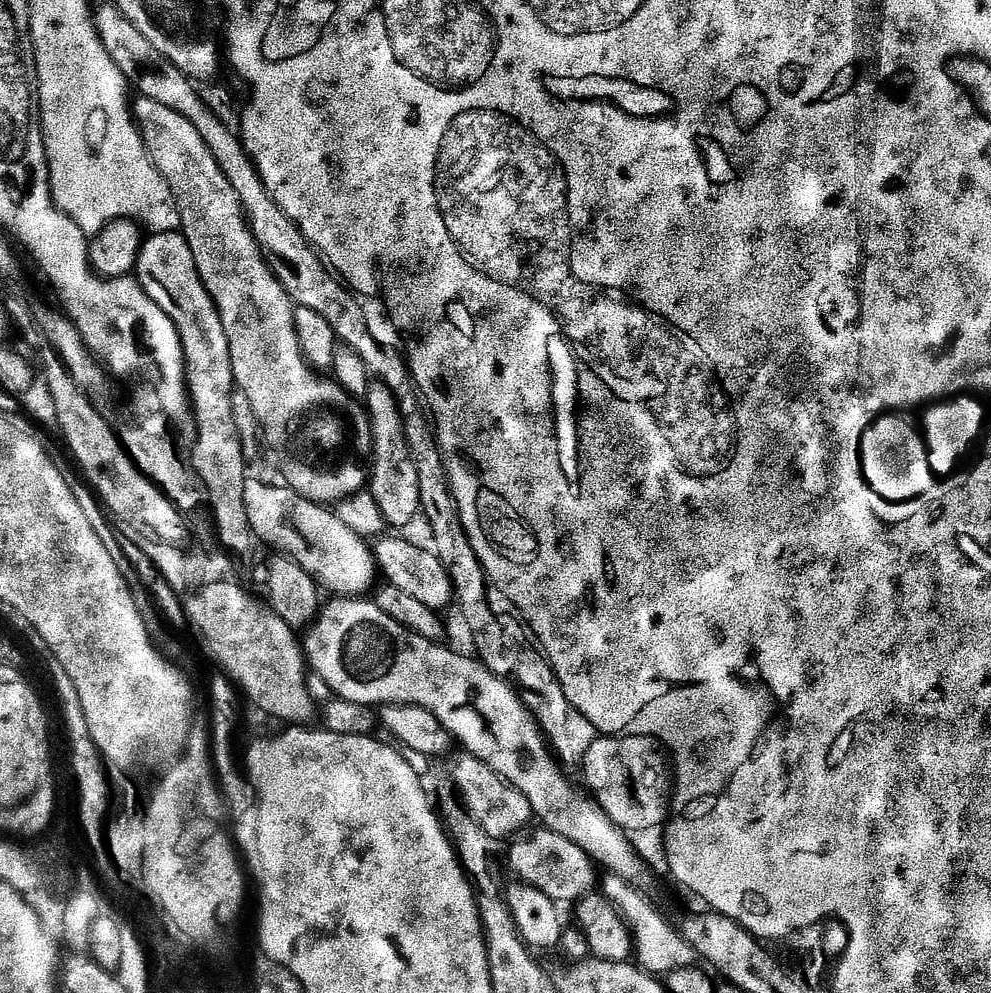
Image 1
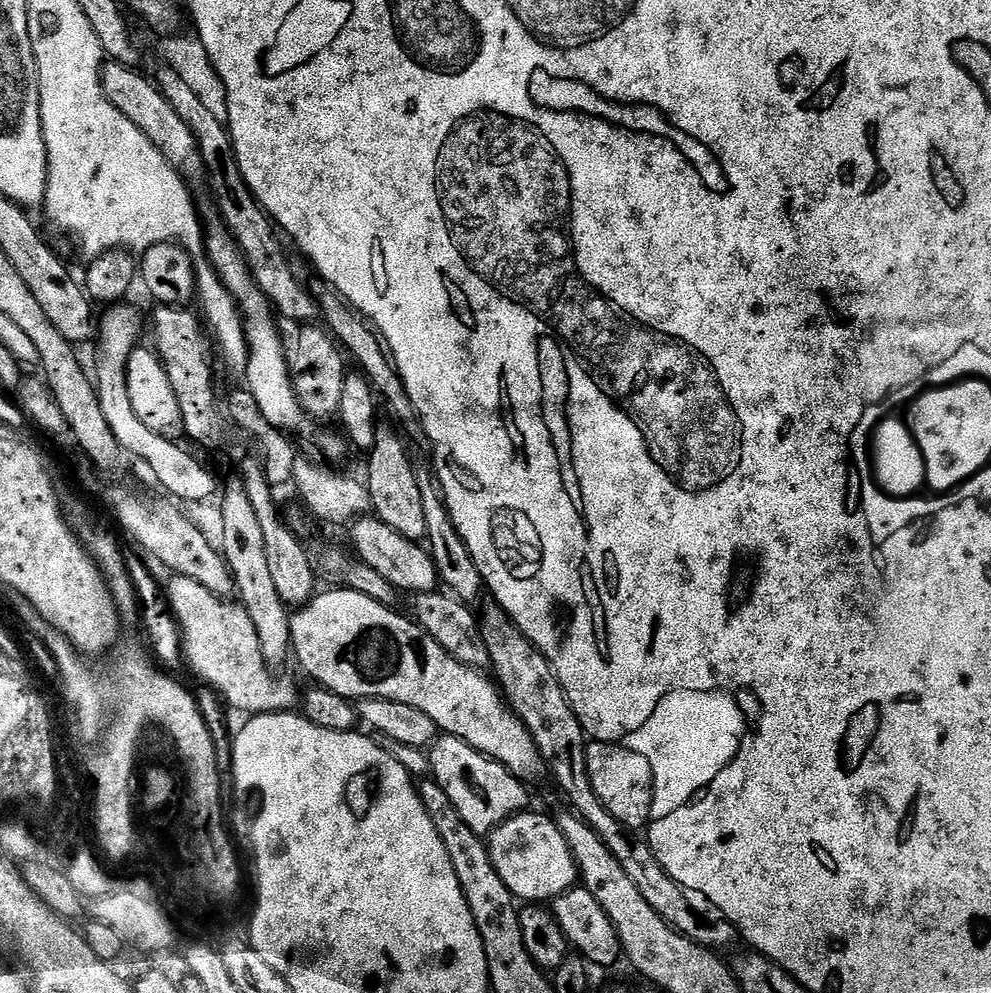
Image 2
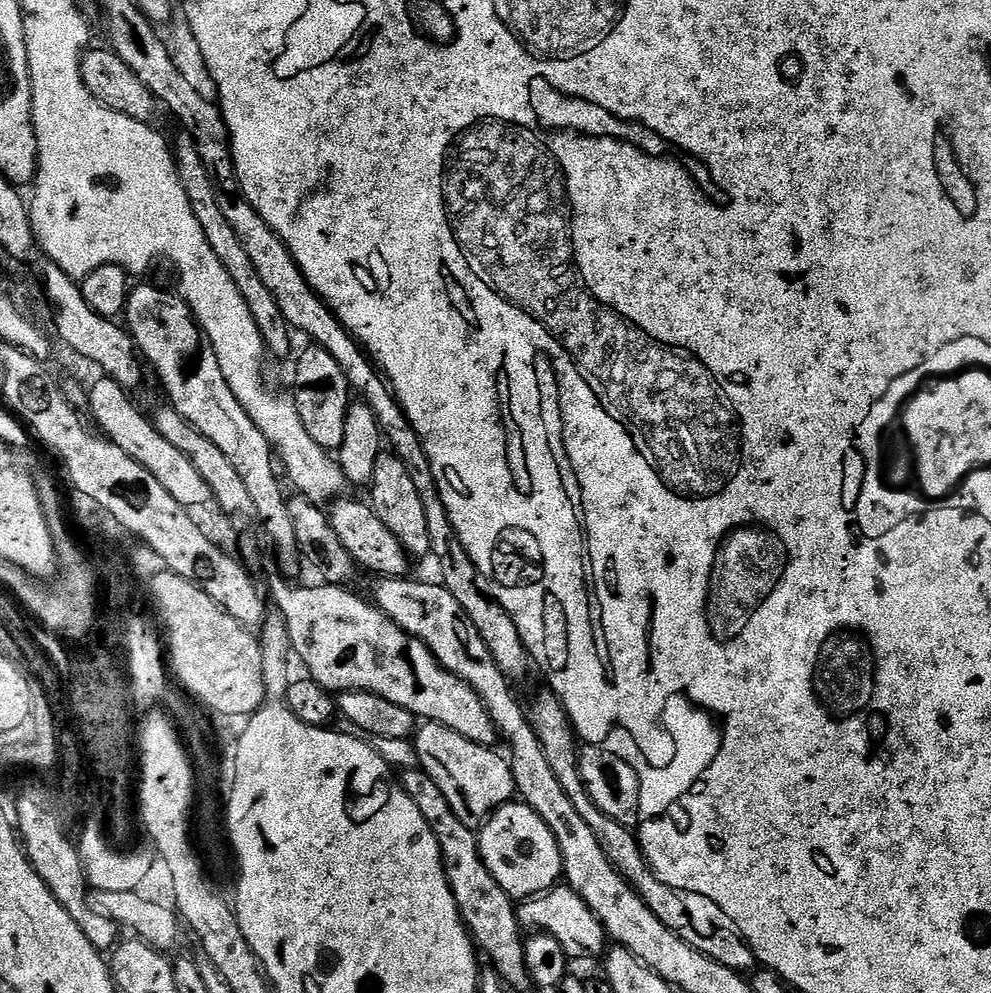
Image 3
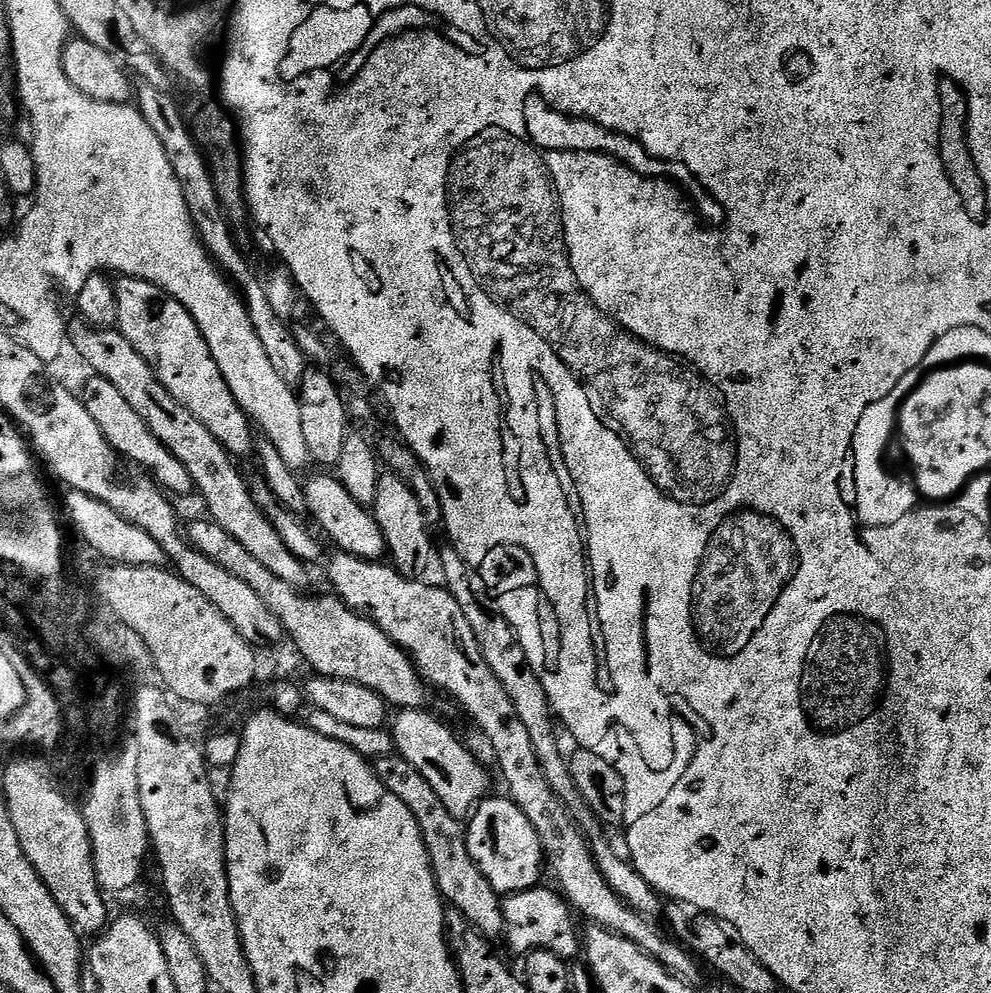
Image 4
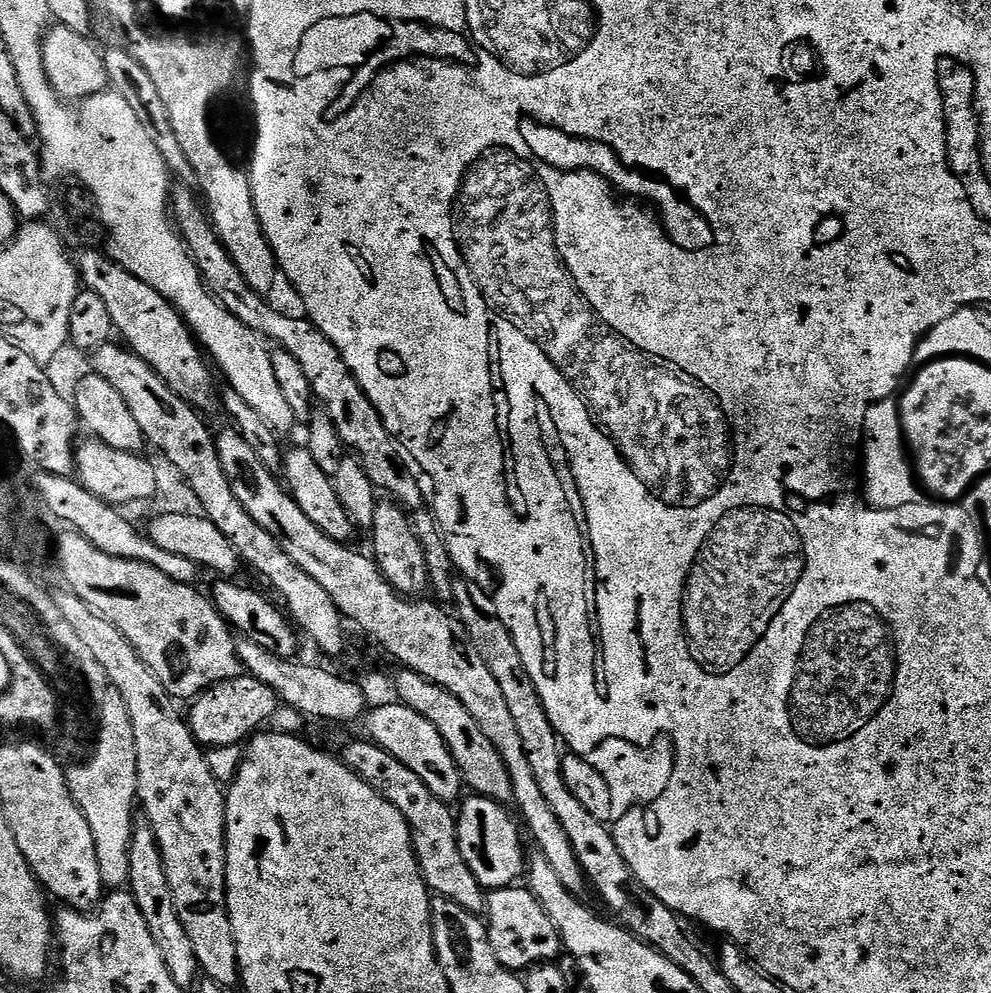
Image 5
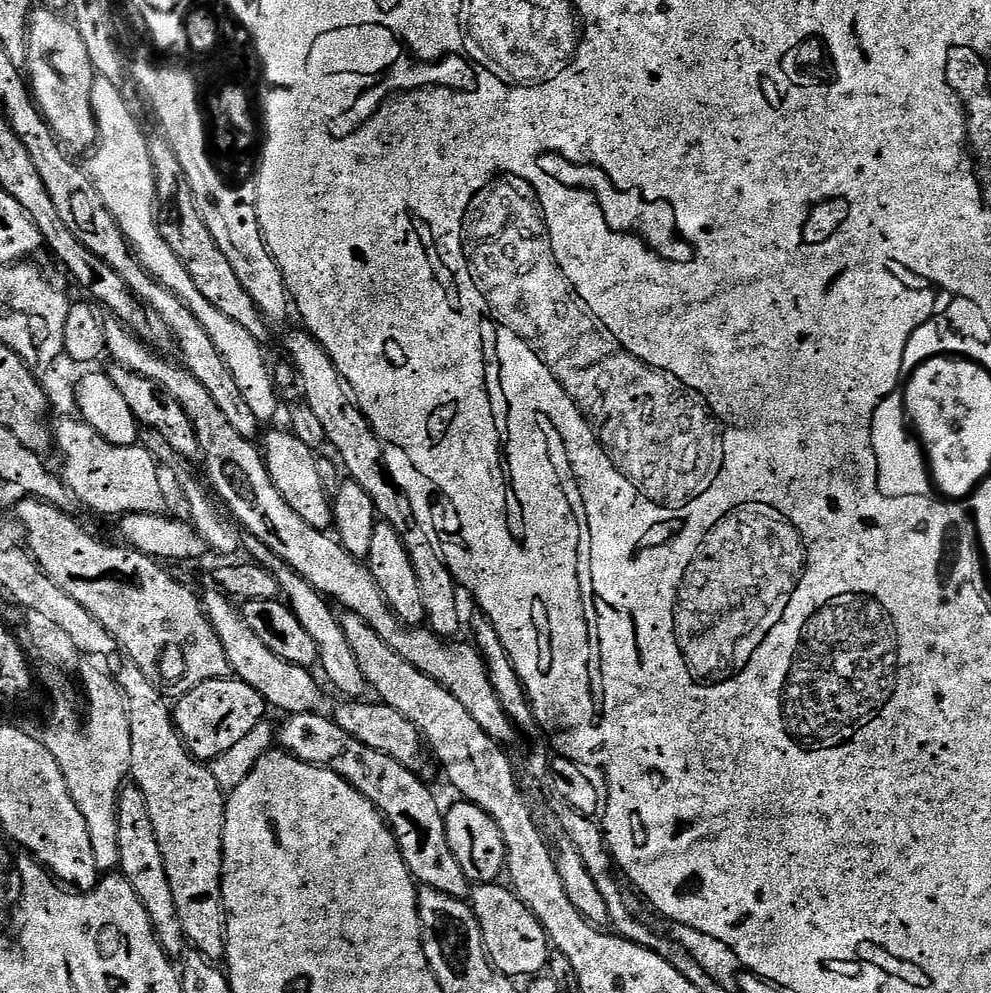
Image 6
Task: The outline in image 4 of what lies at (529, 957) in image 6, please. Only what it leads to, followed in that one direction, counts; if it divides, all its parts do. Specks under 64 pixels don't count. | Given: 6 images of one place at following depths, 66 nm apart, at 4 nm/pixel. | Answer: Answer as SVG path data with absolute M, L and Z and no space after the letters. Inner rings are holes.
M537 886L530 891L513 893L505 899L506 941L521 956L536 950L549 950L565 960L573 960L579 957L582 950L582 938L578 936L573 909L559 891L556 893L544 887Z

